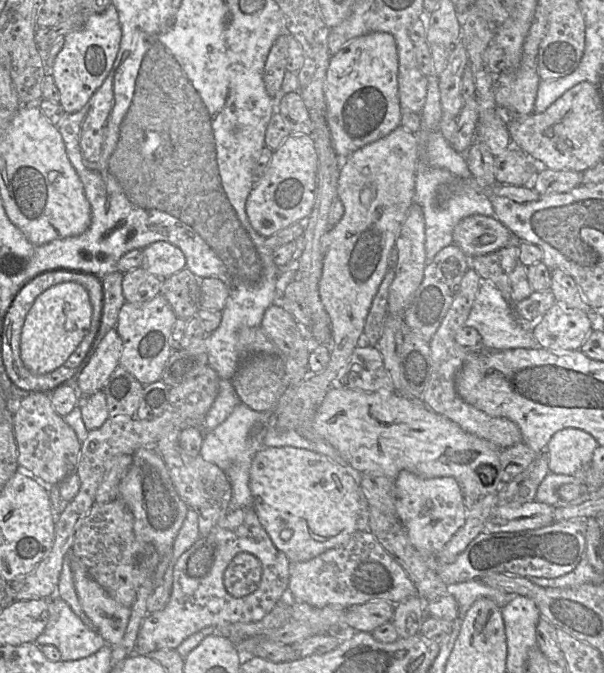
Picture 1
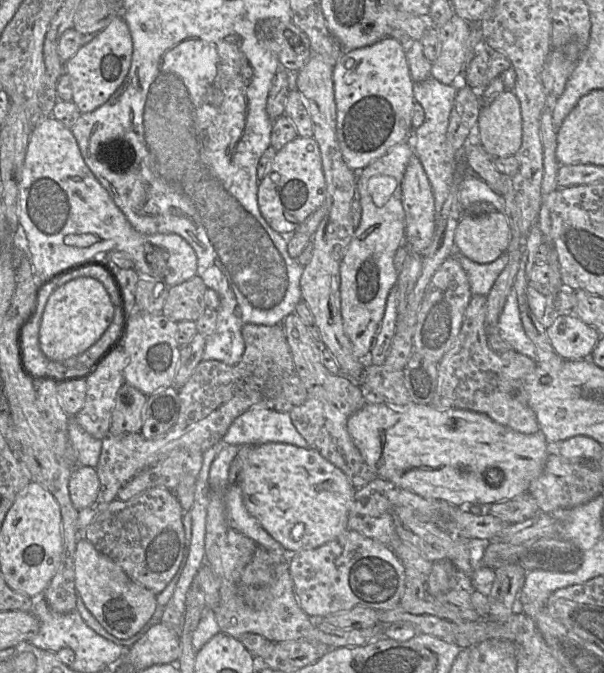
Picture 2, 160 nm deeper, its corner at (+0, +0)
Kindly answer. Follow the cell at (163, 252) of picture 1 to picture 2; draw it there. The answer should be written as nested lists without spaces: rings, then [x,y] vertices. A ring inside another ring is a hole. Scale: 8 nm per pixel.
[[[53,116],[32,128],[18,188],[19,227],[22,230],[26,253],[38,278],[38,287],[49,282],[64,269],[90,260],[106,258],[106,254],[111,251],[127,253],[134,262],[139,279],[140,276],[150,276],[172,287],[197,274],[197,255],[180,235],[145,235],[133,228],[85,163],[71,130]]]

